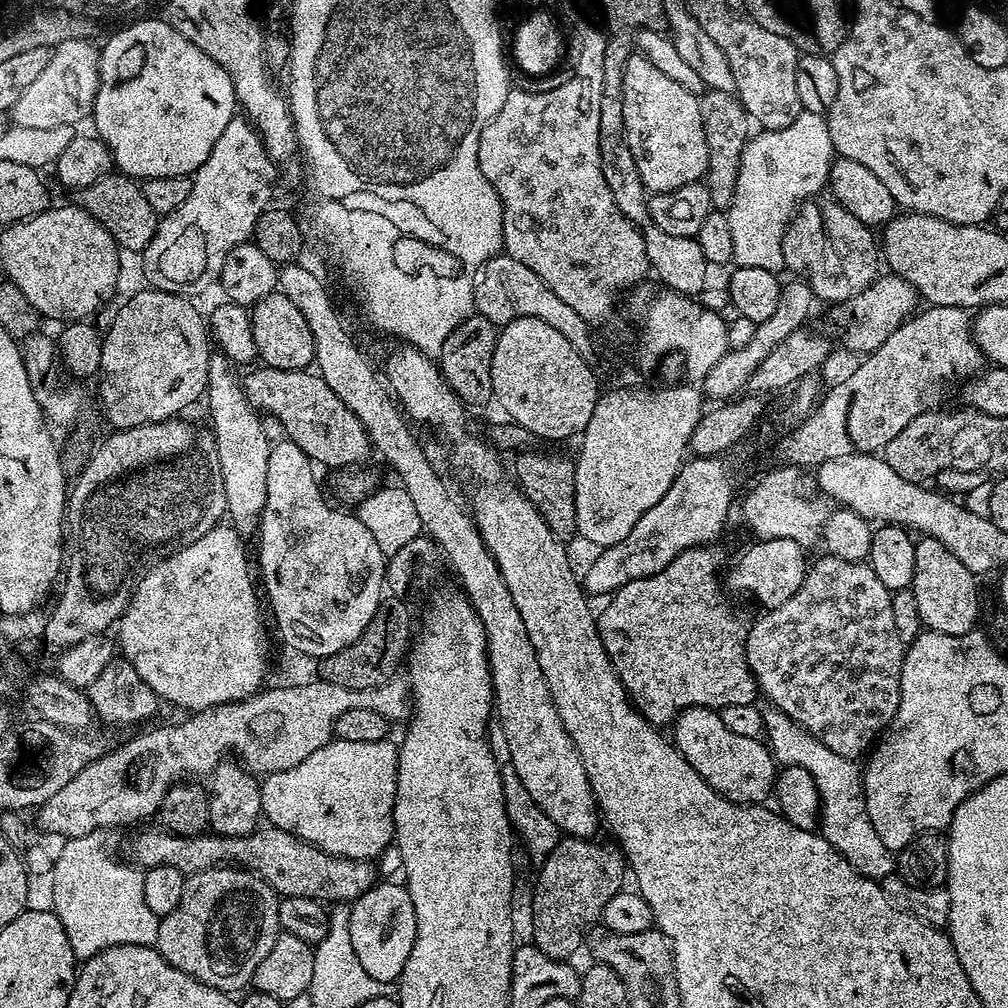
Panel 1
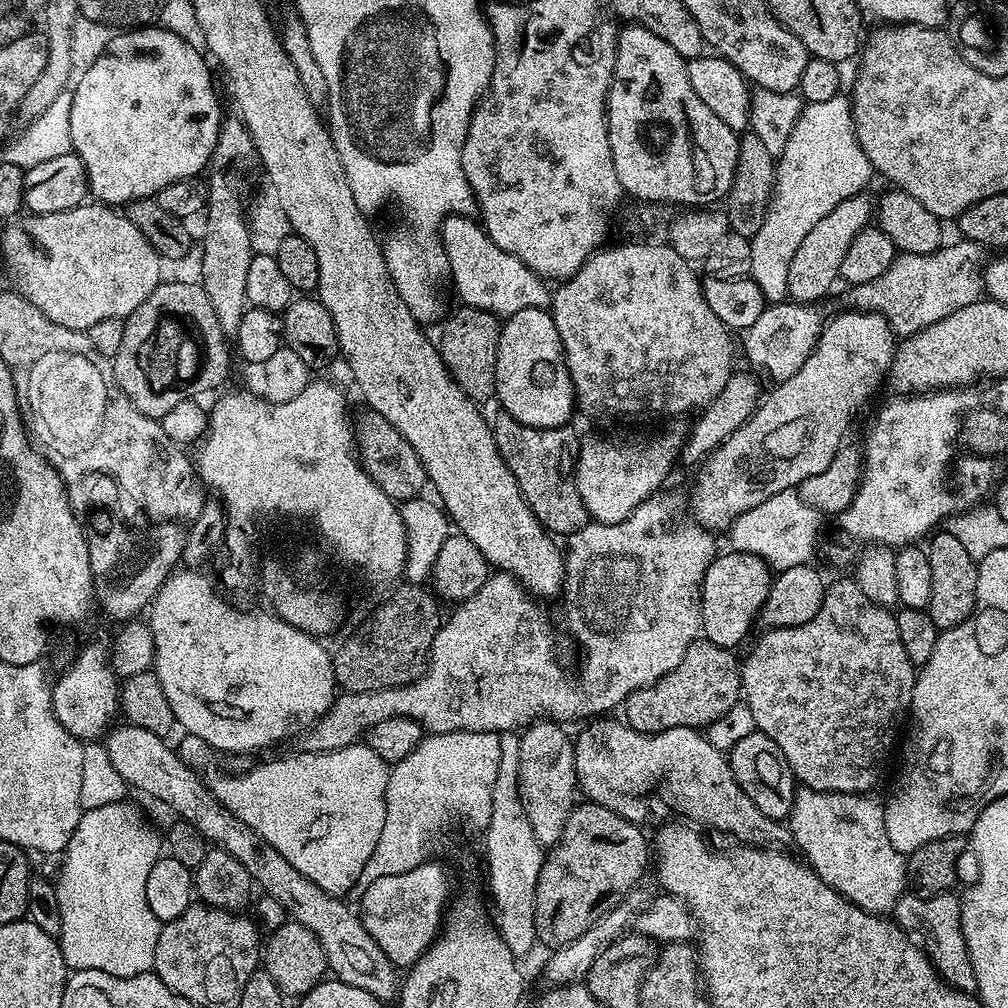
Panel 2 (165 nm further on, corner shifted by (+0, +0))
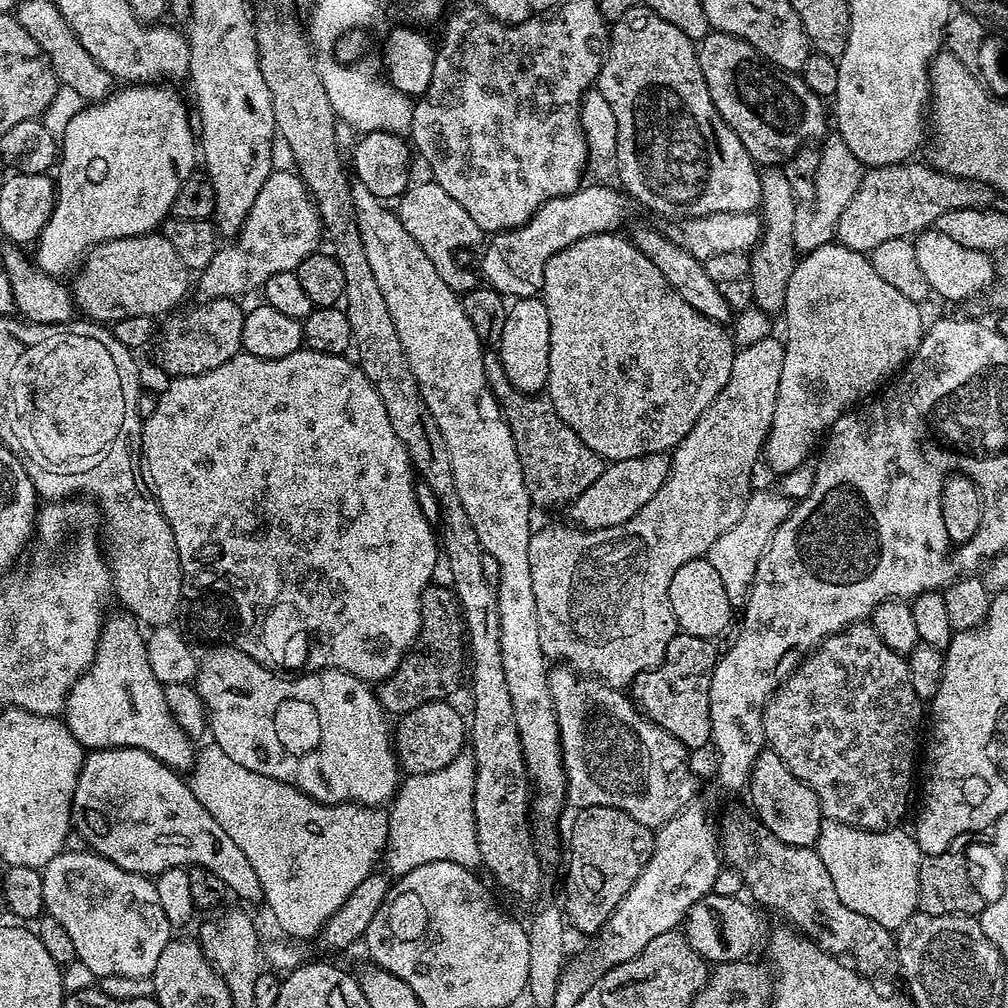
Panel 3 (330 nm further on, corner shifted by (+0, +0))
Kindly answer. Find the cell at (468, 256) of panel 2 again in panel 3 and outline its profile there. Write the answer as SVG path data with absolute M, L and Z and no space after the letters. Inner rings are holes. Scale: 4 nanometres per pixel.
M435 182L427 183L413 183L407 188L403 196L399 197L394 211L400 217L402 226L406 226L406 234L410 234L414 242L422 246L426 258L434 262L434 270L438 270L442 282L446 282L450 290L458 294L474 290L478 286L475 274L470 269L463 268L452 252L458 251L459 248L474 247L482 239L481 230L474 222L474 218L470 218L470 214L466 214L466 210L462 210L462 206L458 206L458 202L454 202L454 198L450 198L450 194L442 190L442 186Z

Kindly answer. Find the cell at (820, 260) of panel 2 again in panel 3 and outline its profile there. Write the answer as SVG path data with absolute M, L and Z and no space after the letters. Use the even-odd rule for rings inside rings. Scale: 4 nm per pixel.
M916 163L868 168L854 198L850 198L838 218L835 239L850 250L871 254L874 246L882 246L890 238L912 238L933 227L946 210L993 207L994 193L990 186L977 180L961 180L927 163Z

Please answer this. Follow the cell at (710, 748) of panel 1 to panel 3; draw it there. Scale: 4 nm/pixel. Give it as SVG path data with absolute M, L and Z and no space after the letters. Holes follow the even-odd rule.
M771 750L758 754L746 792L747 795L752 795L752 804L756 807L754 809L756 819L766 826L766 830L770 830L770 834L774 834L774 838L790 846L811 848L815 845L820 827L825 821L820 813L818 798L814 790L806 786L806 782L799 780L786 766L786 762L782 762L782 758L778 758L778 754L774 754Z

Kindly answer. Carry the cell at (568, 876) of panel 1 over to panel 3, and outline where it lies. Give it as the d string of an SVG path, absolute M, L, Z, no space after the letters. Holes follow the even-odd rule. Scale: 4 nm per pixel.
M590 806L579 809L575 815L572 837L568 840L572 853L568 856L562 911L571 927L573 924L580 932L595 934L611 918L622 898L626 898L646 862L650 862L654 832L642 826L642 822L634 822L630 814L614 810L614 806Z

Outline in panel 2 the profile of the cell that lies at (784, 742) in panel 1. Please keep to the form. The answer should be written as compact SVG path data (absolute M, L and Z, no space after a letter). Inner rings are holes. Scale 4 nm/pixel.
M803 786L797 787L796 794L792 798L792 813L788 815L788 819L786 821L786 827L790 833L791 841L795 844L797 844L798 847L800 847L800 850L802 853L800 853L803 856L803 859L807 861L807 863L814 869L816 873L819 874L819 876L822 878L822 882L826 882L826 886L830 886L838 895L846 897L850 902L854 904L854 906L858 906L862 910L866 910L867 912L875 912L877 914L888 914L895 909L896 903L898 902L898 898L900 896L905 895L906 892L906 885L908 884L908 866L906 863L906 856L905 853L899 852L898 850L894 850L894 846L890 843L890 837L886 834L886 822L884 821L884 805L881 803L881 801L878 799L875 800L875 795L872 794L861 794L859 792L855 792L854 794L842 794L841 792L819 792L818 790L814 790L813 788L805 788Z

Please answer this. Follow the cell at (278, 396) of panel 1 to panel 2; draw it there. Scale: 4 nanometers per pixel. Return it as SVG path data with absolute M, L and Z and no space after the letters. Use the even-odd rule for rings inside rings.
M371 410L365 413L354 424L356 434L358 455L363 468L370 474L372 480L378 482L378 486L388 497L397 502L417 499L423 492L423 488L427 487L428 476L425 474L424 463L418 458L417 451L406 441L405 436L392 426L384 415Z

